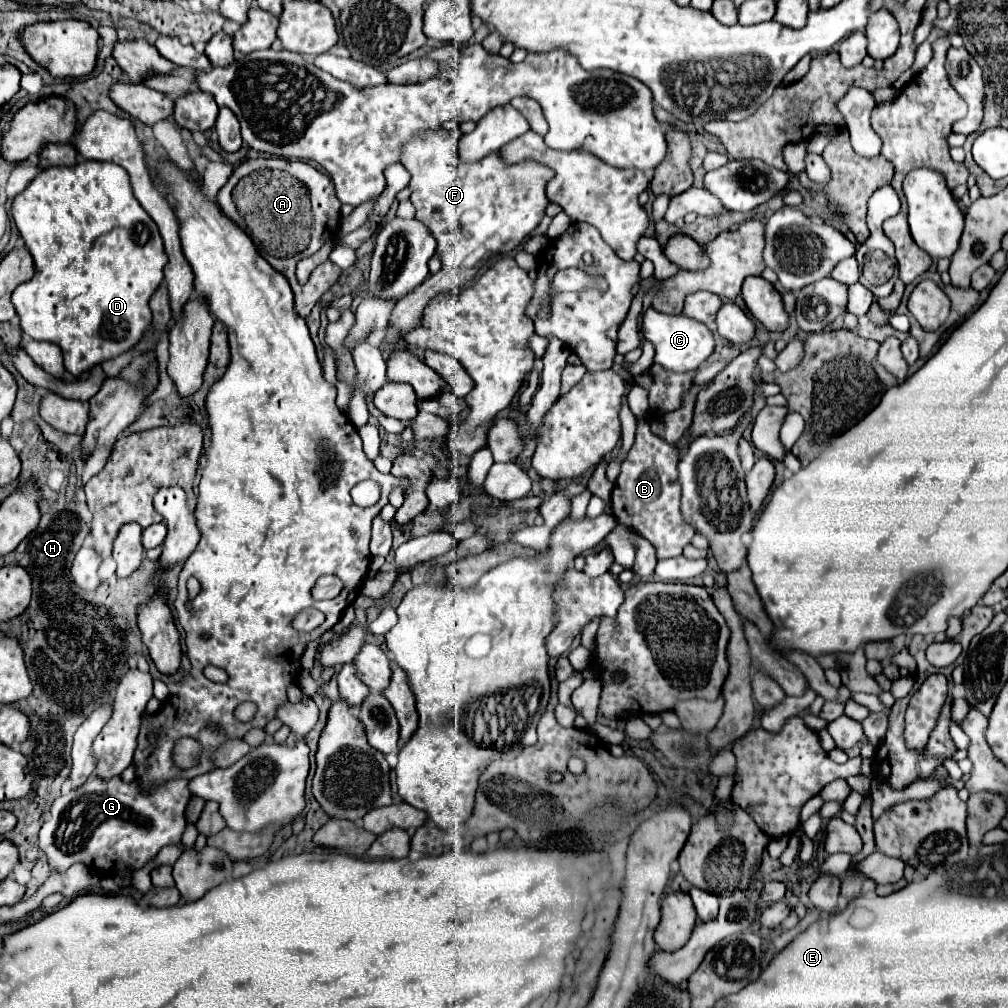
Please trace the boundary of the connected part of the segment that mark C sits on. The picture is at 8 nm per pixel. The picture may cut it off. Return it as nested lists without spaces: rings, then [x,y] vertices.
[[[646,310],[646,314],[642,316],[642,336],[646,340],[650,340],[656,348],[656,356],[654,362],[662,364],[668,370],[674,372],[690,372],[696,370],[714,350],[714,336],[712,332],[696,320],[690,320],[688,316],[680,314],[680,316],[668,316],[668,314],[660,314],[656,310]]]

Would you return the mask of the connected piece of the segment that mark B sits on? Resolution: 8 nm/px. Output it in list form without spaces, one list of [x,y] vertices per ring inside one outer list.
[[[638,418],[634,446],[622,462],[622,472],[612,490],[612,512],[620,524],[632,528],[636,534],[646,538],[656,548],[658,560],[680,556],[682,548],[696,534],[694,528],[690,528],[690,524],[682,520],[678,462],[678,446],[668,444],[666,440],[656,436],[650,430],[646,418]]]

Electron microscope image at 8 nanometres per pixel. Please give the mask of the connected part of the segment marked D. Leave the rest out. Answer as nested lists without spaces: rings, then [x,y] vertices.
[[[78,162],[76,166],[72,168],[46,168],[42,174],[38,174],[30,186],[20,192],[14,202],[12,202],[12,216],[14,216],[14,222],[18,226],[18,232],[20,236],[24,238],[26,242],[26,248],[30,250],[32,258],[34,258],[34,276],[32,280],[20,284],[16,290],[14,290],[14,308],[16,308],[16,314],[20,318],[20,326],[22,326],[22,332],[34,340],[46,340],[46,342],[54,342],[62,348],[62,356],[64,356],[64,366],[66,370],[72,374],[72,376],[80,376],[84,374],[86,370],[90,370],[92,366],[96,364],[102,364],[110,358],[116,358],[124,352],[128,352],[130,348],[134,348],[142,336],[150,330],[150,324],[152,324],[152,312],[150,312],[150,296],[156,292],[156,288],[160,286],[162,282],[162,268],[166,266],[168,262],[168,256],[164,252],[164,246],[162,246],[162,238],[158,234],[158,228],[154,224],[154,220],[150,216],[146,216],[146,210],[138,204],[132,188],[130,188],[130,176],[126,176],[126,170],[110,164],[110,162]]]

